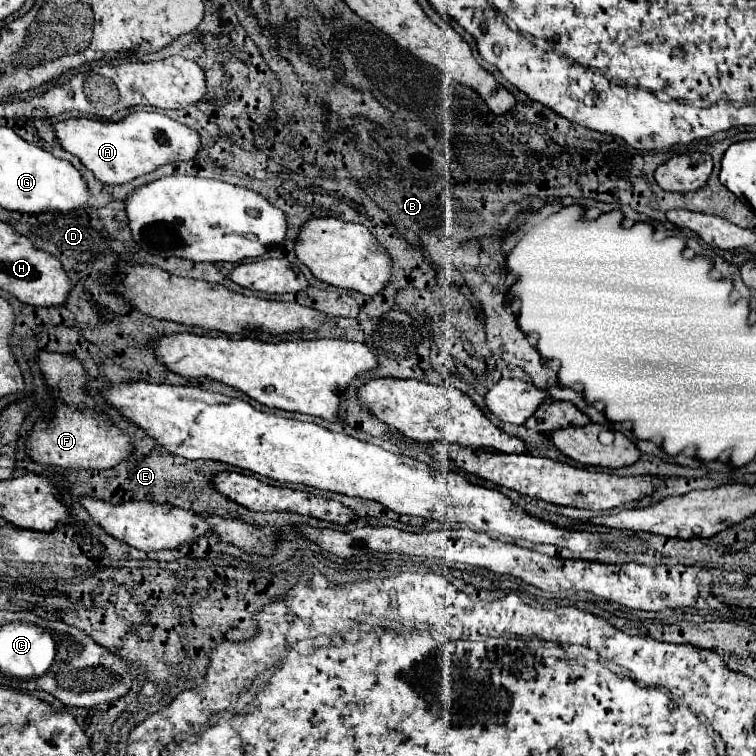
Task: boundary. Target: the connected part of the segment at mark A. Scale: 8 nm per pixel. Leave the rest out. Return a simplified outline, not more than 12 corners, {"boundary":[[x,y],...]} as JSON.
{"boundary":[[157,113],[69,119],[55,133],[99,181],[189,161],[201,135]]}

